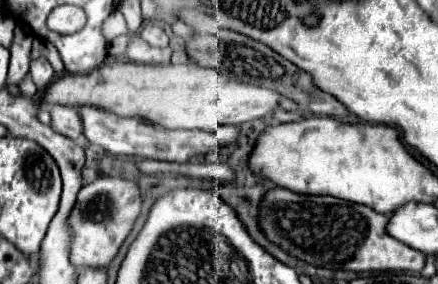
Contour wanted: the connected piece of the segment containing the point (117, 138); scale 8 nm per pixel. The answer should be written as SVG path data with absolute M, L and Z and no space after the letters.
M81 105L79 115L83 121L83 135L89 143L101 145L105 151L109 151L113 155L135 155L135 157L147 157L147 159L157 159L157 161L173 161L173 163L181 163L181 161L187 163L193 155L207 155L219 143L221 145L235 143L241 135L241 129L233 127L233 125L219 127L217 131L211 131L211 133L183 131L183 129L171 131L161 125L153 125L147 119L119 117L119 115L113 115L111 111L105 111L105 109L93 107L93 105Z

